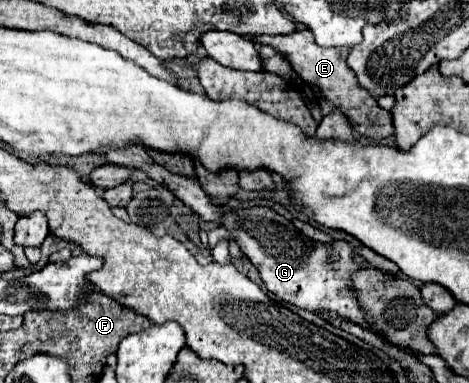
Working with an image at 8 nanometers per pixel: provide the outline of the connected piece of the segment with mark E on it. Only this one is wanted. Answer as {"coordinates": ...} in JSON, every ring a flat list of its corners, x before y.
{"coordinates":[[301,30,301,32,293,32,293,34,277,34,277,36,269,36,269,34,261,34,261,36,243,36,249,38,253,42,259,42,263,46,271,46,273,50,281,52,281,56,285,56,285,60,291,64,291,68,313,88,313,94,323,110,323,114,331,112,333,108,339,108,351,122,351,126,355,128,357,134,371,138,373,142,379,140,389,140,393,136,393,122,391,122,391,112,379,108,377,100,373,98,373,94,369,94,367,90,361,90,361,86,357,84,355,74,349,70,349,66,345,64,349,48,323,48,317,46,311,30]]}

